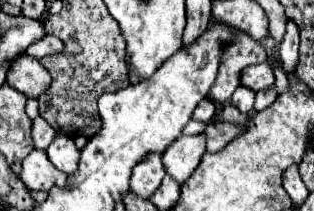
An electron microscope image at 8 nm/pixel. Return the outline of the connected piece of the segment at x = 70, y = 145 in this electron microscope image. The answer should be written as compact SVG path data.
M57 134L55 140L51 142L51 146L47 148L47 156L53 162L55 168L71 174L77 168L79 162L79 150L73 142L71 136L67 134Z

